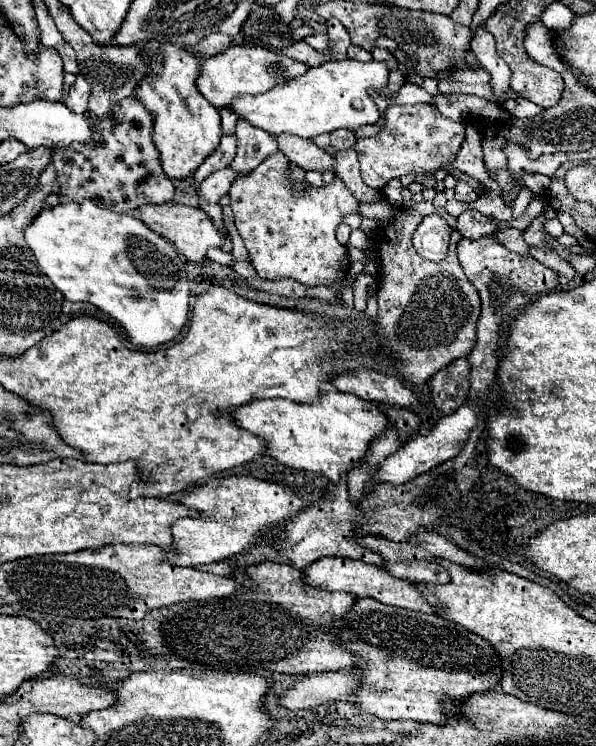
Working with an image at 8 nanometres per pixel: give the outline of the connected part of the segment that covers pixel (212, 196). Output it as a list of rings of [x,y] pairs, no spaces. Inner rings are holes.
[[[226,167],[226,169],[220,169],[220,171],[214,171],[208,179],[204,179],[204,183],[200,185],[200,195],[210,201],[210,203],[218,203],[224,195],[228,195],[230,191],[230,185],[234,179],[242,177],[238,171],[234,171],[232,167]]]

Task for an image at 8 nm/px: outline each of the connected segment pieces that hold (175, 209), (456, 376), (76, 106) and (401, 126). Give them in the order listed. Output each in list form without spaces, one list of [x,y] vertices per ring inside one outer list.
[[[164,203],[164,205],[148,205],[140,207],[140,219],[158,235],[168,239],[188,261],[206,261],[206,253],[210,247],[222,247],[226,241],[226,233],[220,231],[206,211],[200,207],[186,207],[180,203]]]
[[[468,357],[456,359],[450,365],[446,365],[444,369],[440,369],[430,379],[430,385],[432,385],[434,405],[444,415],[456,411],[456,407],[460,407],[460,403],[464,403],[464,399],[468,397],[468,389],[470,389]]]
[[[76,75],[76,83],[70,87],[70,93],[64,99],[64,103],[68,103],[68,107],[72,107],[72,111],[76,113],[86,113],[88,99],[90,99],[90,85],[84,79],[84,75]]]
[[[390,105],[386,109],[386,123],[376,137],[358,139],[356,153],[360,161],[362,179],[368,187],[384,189],[384,185],[406,173],[432,173],[454,161],[464,141],[464,125],[442,117],[430,105]]]

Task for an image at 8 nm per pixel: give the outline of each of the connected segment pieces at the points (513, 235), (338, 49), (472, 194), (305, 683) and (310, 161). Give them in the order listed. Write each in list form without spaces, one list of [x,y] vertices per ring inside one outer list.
[[[504,229],[504,231],[498,231],[498,233],[494,233],[496,235],[496,239],[500,239],[500,243],[504,243],[510,251],[514,251],[514,253],[518,253],[520,257],[530,257],[530,247],[528,247],[528,243],[524,241],[524,237],[522,237],[522,231],[518,231],[518,229]]]
[[[330,17],[330,19],[326,21],[326,27],[328,27],[328,37],[330,37],[332,59],[344,59],[348,47],[352,45],[346,27],[344,27],[336,17]]]
[[[460,181],[458,185],[454,188],[455,199],[461,202],[474,201],[478,198],[478,195],[468,183]]]
[[[346,671],[306,675],[300,681],[296,681],[290,691],[284,693],[280,703],[288,709],[298,711],[298,709],[310,709],[322,703],[346,701],[348,697],[354,695],[358,683],[360,683],[360,677]]]
[[[278,135],[280,151],[304,171],[336,171],[336,157],[330,155],[326,149],[318,147],[310,139],[294,137],[294,135]]]

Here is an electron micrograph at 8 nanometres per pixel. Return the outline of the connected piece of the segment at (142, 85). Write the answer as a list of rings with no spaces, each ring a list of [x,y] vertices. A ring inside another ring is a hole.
[[[146,43],[146,51],[150,51],[154,59],[156,73],[144,75],[144,79],[134,89],[134,95],[140,99],[146,111],[154,117],[154,145],[160,151],[162,169],[170,179],[190,177],[192,171],[204,161],[204,157],[218,147],[222,129],[220,129],[220,113],[218,109],[200,95],[196,87],[196,79],[202,69],[202,61],[178,45],[152,45]]]

